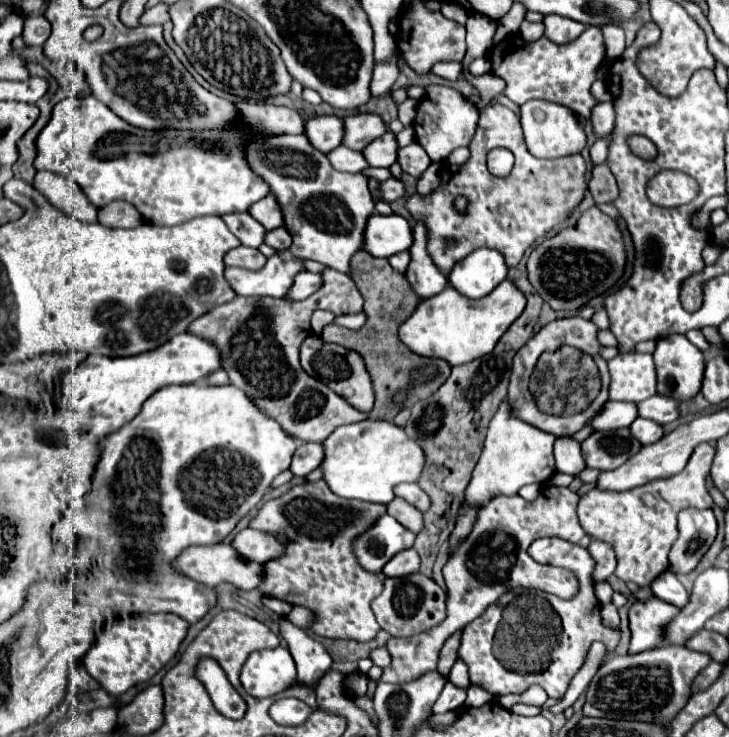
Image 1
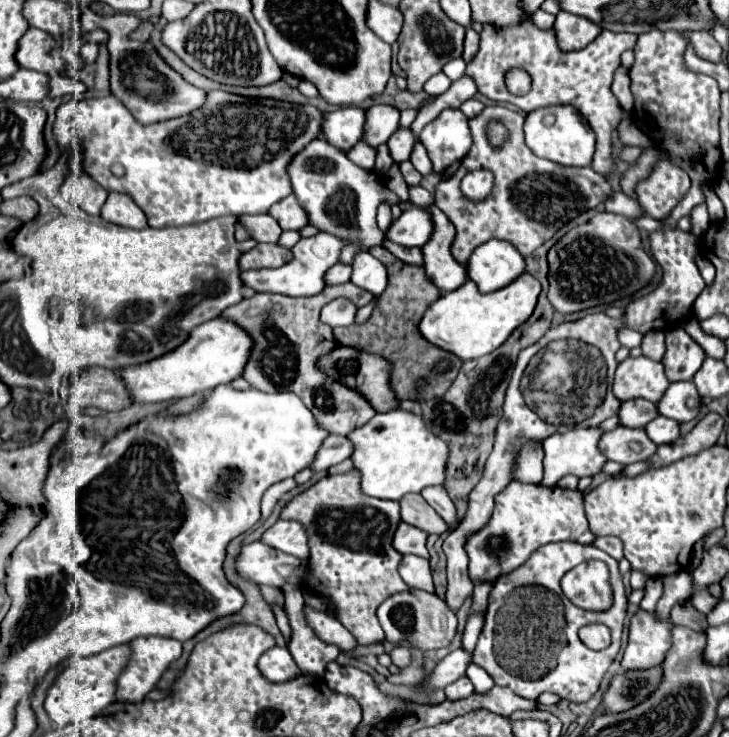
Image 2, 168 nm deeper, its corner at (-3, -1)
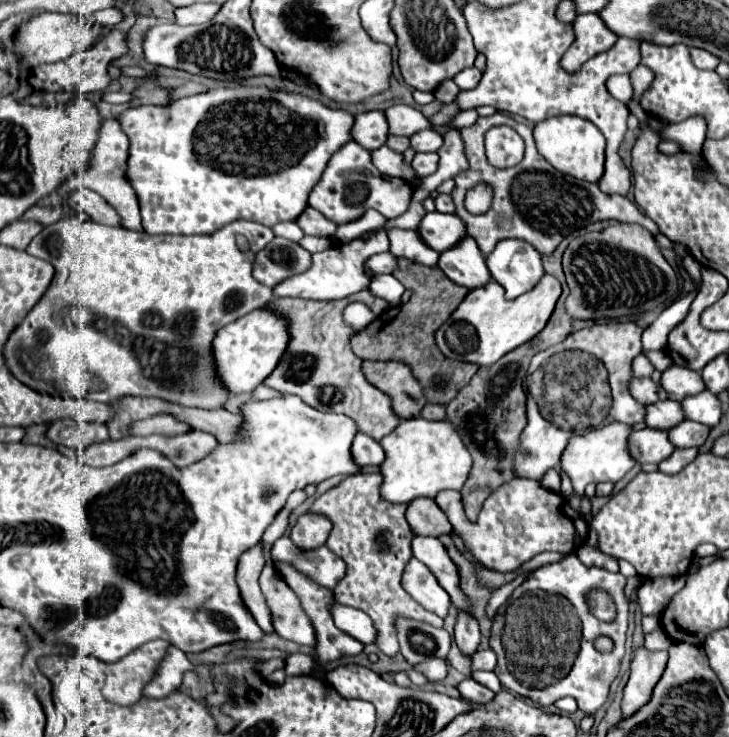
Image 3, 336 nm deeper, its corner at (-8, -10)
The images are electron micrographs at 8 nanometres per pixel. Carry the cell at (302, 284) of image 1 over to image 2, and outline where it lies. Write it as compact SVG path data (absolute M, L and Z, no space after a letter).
M336 264L326 272L326 284L334 286L334 284L342 284L350 280L350 266L346 264Z

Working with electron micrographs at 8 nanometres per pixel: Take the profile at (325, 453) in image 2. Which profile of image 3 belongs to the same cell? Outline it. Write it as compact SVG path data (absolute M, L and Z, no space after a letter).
M357 433L353 441L353 457L359 465L379 465L385 457L383 447L379 447L379 441L373 441L369 435Z

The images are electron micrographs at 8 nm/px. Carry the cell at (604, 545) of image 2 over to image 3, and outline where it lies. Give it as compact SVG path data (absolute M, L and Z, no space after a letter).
M583 543L583 547L579 547L577 557L579 557L587 567L601 567L601 569L607 569L607 571L611 571L611 573L617 573L617 571L619 571L617 559L613 559L613 557L601 553L601 551L591 549L587 543Z

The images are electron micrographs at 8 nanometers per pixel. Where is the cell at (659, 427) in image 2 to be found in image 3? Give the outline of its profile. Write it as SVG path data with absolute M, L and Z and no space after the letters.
M687 419L687 421L681 421L679 425L675 425L673 429L669 429L669 439L679 449L683 449L683 447L701 447L705 443L709 431L711 431L711 427Z

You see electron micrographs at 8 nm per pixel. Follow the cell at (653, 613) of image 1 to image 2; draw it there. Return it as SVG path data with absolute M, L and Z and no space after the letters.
M638 610L630 620L630 638L624 650L622 668L650 668L662 664L670 650L670 620L660 620L654 612Z

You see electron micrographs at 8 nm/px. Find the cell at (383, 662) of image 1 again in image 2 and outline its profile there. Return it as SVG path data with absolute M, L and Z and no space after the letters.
M396 646L392 652L390 652L390 658L392 658L392 664L396 664L398 668L406 666L410 662L410 652L406 648L400 648Z

